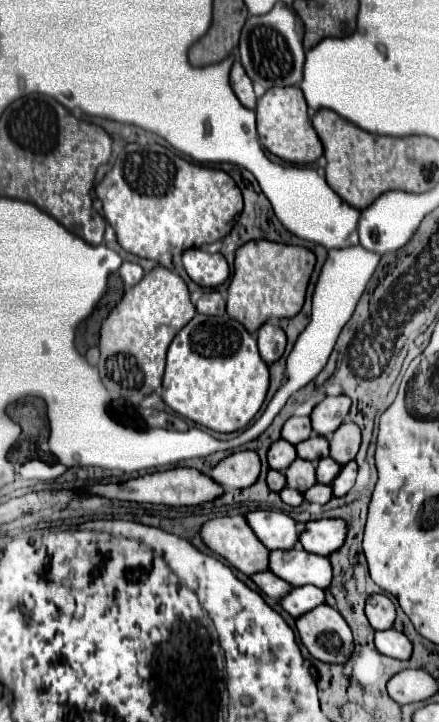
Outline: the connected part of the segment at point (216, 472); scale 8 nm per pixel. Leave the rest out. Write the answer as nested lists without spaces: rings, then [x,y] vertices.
[[[242,450],[220,460],[208,476],[220,484],[224,490],[228,488],[248,488],[256,482],[260,474],[260,458],[252,450]]]

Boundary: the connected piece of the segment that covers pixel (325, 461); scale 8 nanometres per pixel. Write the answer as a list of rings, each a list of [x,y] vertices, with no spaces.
[[[322,458],[316,466],[316,480],[318,484],[332,484],[338,472],[340,472],[340,466],[332,458]]]

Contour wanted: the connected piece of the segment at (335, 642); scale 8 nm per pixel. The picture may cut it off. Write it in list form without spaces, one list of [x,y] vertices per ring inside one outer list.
[[[320,604],[314,610],[296,618],[300,642],[308,652],[328,664],[344,664],[352,654],[352,632],[346,620],[328,604]]]

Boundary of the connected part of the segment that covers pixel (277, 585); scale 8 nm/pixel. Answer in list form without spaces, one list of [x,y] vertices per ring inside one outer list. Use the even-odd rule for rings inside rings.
[[[270,570],[266,572],[256,572],[250,576],[252,582],[270,598],[280,598],[282,594],[286,594],[290,590],[290,584],[286,584],[284,580],[280,580],[278,576],[274,576]]]

